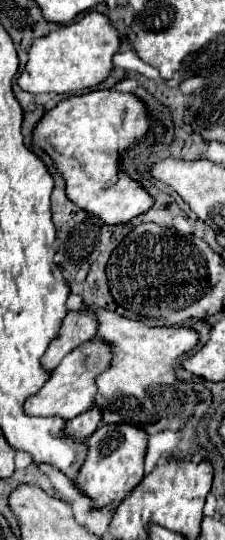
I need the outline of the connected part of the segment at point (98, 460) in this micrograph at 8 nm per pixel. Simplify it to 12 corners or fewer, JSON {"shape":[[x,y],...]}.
{"shape":[[100,425],[76,489],[92,509],[120,503],[144,477],[148,435]]}

